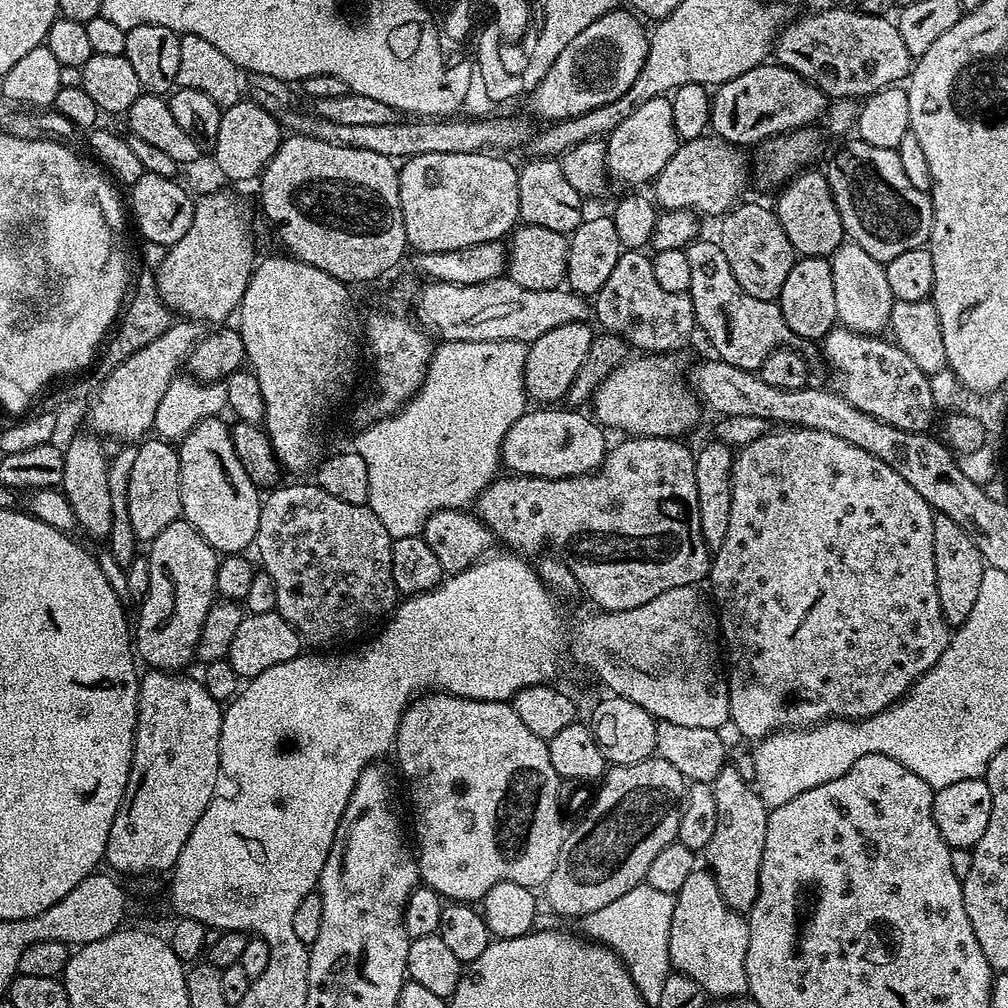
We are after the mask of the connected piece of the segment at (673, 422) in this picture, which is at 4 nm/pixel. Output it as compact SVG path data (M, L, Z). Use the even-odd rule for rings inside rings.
M640 354L637 357L637 360L625 359L598 385L590 399L591 415L605 429L617 428L624 432L620 434L629 437L683 437L683 432L695 426L701 405L691 387L680 381L680 364L675 355Z

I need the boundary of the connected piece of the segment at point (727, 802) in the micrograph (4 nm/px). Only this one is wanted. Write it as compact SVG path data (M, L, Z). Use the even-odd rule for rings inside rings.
M725 766L711 785L716 821L714 834L706 849L706 868L711 872L714 882L718 882L718 894L722 894L726 906L735 912L747 914L752 911L758 898L762 850L766 842L766 822L770 810L756 793L755 787L742 779L731 766Z

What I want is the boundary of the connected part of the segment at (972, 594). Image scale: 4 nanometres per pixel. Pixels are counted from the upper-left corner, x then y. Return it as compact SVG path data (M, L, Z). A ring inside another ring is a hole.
M937 515L934 526L934 570L936 571L936 581L938 582L938 602L942 606L942 614L949 625L959 626L964 623L964 619L974 610L974 601L978 598L978 586L982 586L982 574L986 567L982 550L974 546L974 538L954 522L954 518Z

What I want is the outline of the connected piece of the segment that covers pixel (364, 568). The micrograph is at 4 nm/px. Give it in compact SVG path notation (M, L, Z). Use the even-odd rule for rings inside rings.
M314 482L280 487L273 487L263 497L254 552L260 555L262 571L274 578L275 611L299 634L301 641L320 650L323 644L352 636L363 624L391 613L398 603L392 573L393 539L386 534L386 526L378 522L378 514L367 504L341 502Z

